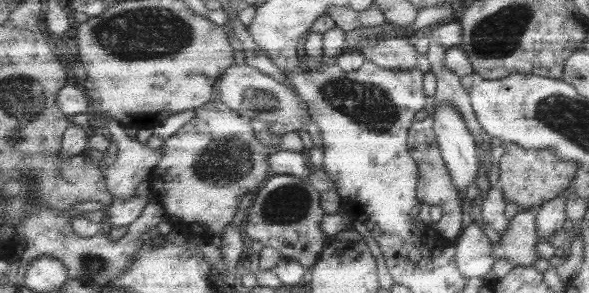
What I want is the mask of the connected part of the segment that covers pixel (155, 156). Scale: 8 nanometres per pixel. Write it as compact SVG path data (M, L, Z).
M106 116L108 124L106 125L110 130L112 141L115 144L115 149L119 154L109 158L109 165L105 164L106 179L108 180L108 187L110 193L114 198L121 200L131 200L138 196L140 186L150 178L150 174L154 168L163 160L163 148L153 149L147 145L141 144L139 140L134 139L127 133L127 126L117 120Z

